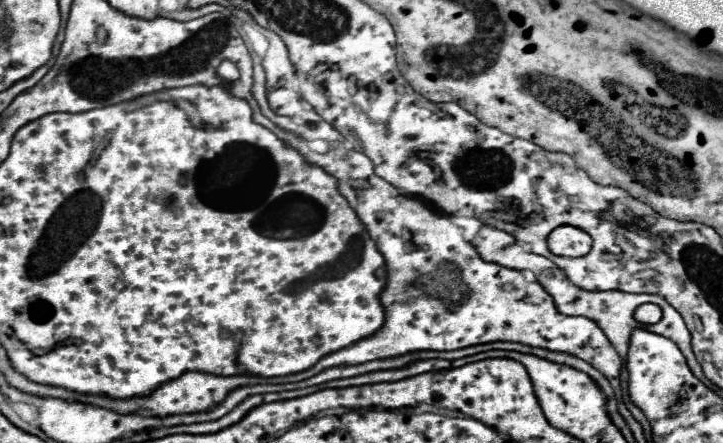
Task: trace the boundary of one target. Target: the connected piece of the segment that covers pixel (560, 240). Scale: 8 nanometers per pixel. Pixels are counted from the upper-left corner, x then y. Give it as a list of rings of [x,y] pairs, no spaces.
[[[559,226],[549,234],[549,250],[557,256],[567,256],[567,258],[581,258],[589,254],[591,250],[591,236],[583,230],[577,230],[573,226]]]

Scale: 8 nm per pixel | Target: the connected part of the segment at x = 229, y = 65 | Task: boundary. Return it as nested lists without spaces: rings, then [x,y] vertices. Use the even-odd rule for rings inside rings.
[[[223,62],[219,66],[219,76],[225,78],[225,82],[231,82],[231,80],[239,78],[239,70],[233,66],[233,62]]]

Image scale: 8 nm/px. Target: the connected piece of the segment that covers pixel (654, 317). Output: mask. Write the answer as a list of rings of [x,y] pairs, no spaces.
[[[641,304],[633,318],[639,322],[639,324],[655,324],[661,320],[661,308],[655,306],[655,304]]]

